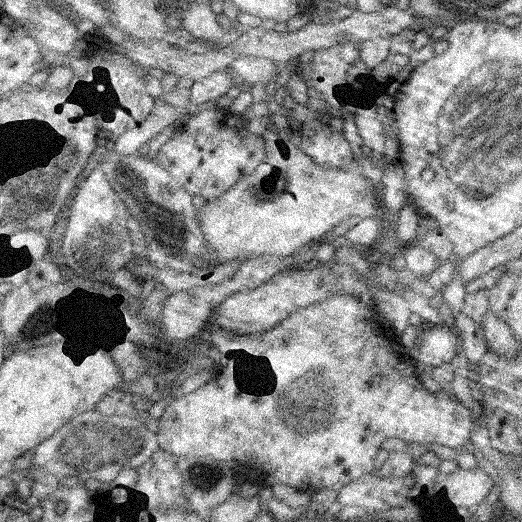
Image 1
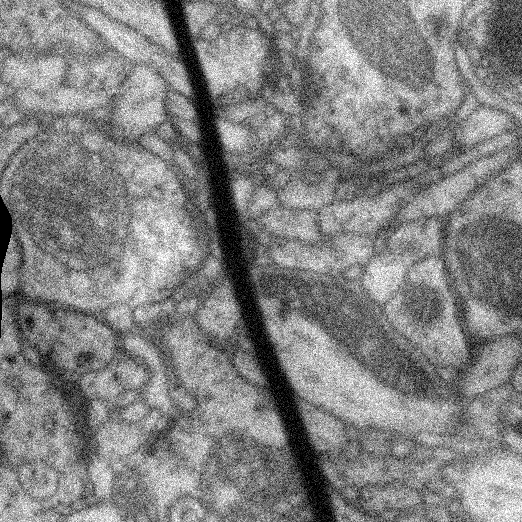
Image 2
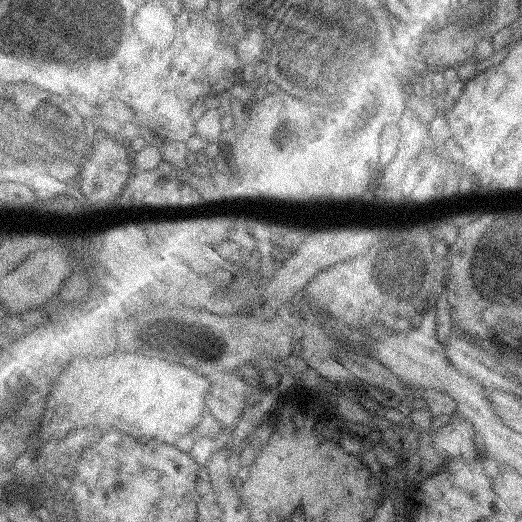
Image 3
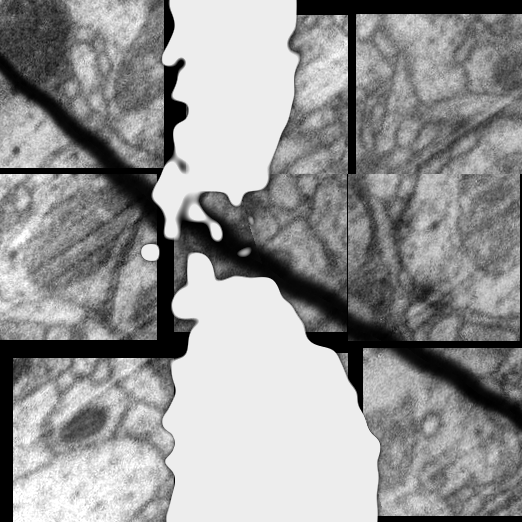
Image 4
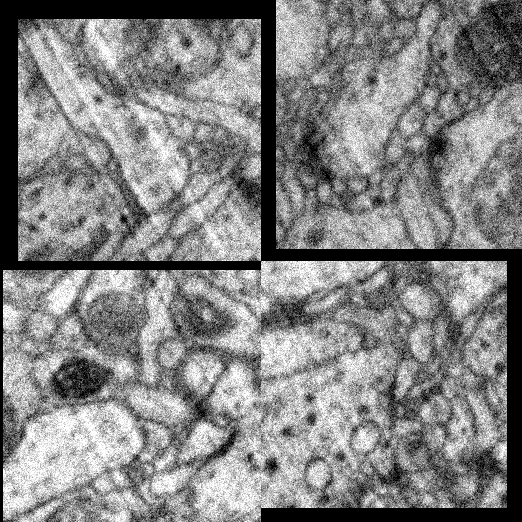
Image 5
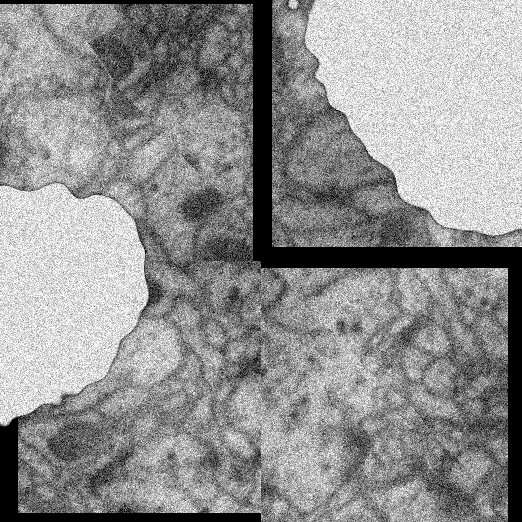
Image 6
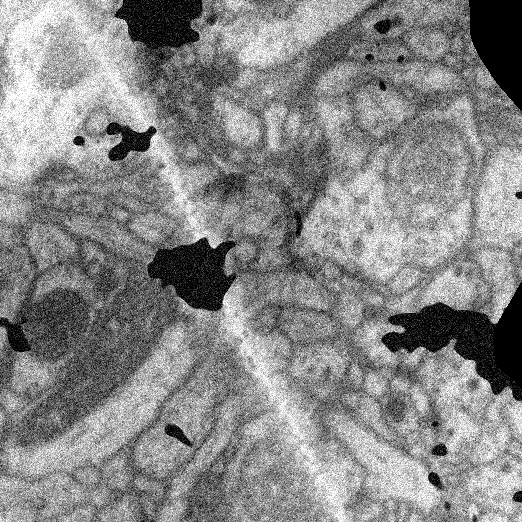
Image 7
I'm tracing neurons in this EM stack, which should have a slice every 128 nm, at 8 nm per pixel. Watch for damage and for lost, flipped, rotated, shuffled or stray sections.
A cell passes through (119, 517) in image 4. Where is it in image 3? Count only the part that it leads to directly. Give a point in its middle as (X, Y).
(144, 397)

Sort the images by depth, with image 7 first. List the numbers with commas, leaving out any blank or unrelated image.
7, 2, 4, 1, 5, 6, 3

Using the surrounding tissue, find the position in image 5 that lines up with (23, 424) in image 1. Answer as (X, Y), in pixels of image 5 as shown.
(31, 489)

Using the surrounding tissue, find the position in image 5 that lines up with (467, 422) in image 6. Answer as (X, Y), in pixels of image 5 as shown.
(484, 496)

